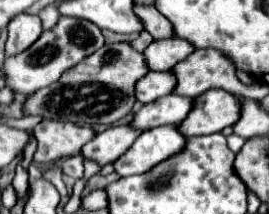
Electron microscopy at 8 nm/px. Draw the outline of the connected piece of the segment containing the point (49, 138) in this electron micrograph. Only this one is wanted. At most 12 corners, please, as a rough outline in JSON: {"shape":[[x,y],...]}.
{"shape":[[42,120],[36,162],[80,154],[92,126]]}

